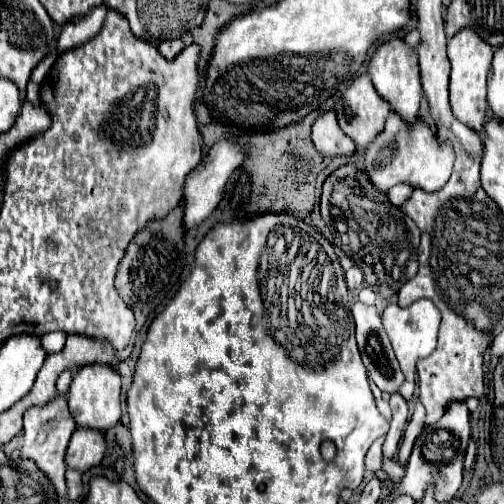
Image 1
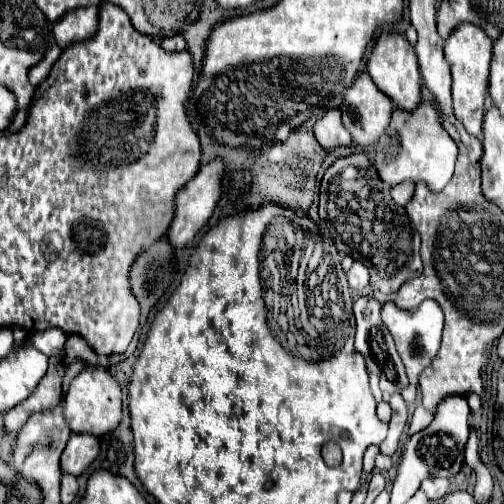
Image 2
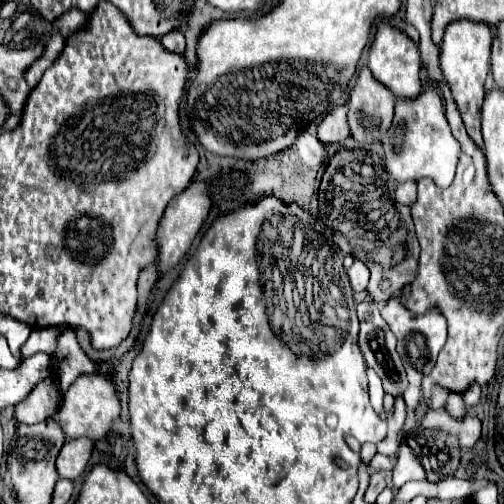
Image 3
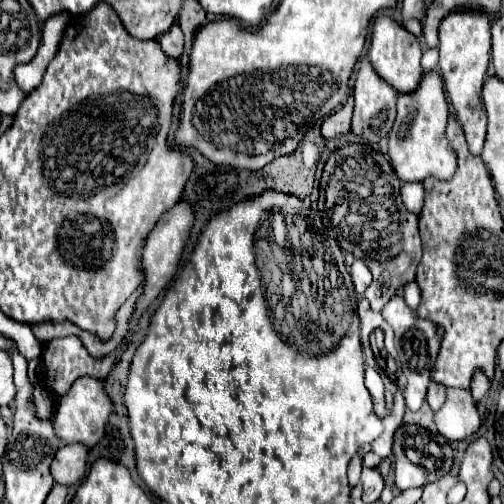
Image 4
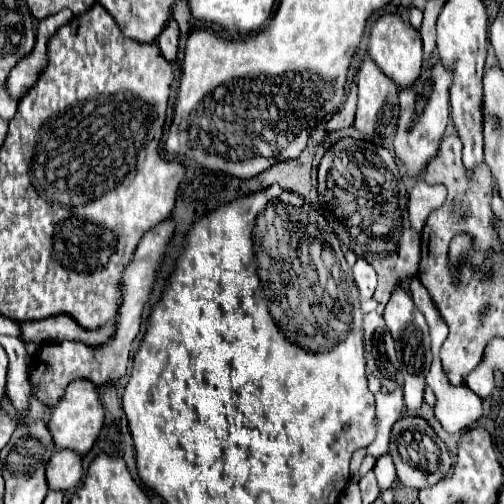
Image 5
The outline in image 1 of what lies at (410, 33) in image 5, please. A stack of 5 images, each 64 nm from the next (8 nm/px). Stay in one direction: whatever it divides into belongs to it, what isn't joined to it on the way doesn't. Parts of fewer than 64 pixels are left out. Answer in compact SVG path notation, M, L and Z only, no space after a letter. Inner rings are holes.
M392 38L382 42L368 64L368 74L372 78L372 84L376 92L390 102L392 110L398 112L404 120L414 122L420 110L420 98L422 98L422 80L418 70L418 54L414 48L410 48L402 38Z

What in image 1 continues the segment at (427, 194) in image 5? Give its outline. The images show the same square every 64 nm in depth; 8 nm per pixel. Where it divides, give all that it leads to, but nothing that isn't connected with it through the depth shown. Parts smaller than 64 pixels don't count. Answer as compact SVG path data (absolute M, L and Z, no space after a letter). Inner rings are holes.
M410 184L394 186L394 188L390 188L390 190L388 190L388 200L390 200L394 206L402 206L402 204L410 198L412 190L414 190L414 188L412 188Z

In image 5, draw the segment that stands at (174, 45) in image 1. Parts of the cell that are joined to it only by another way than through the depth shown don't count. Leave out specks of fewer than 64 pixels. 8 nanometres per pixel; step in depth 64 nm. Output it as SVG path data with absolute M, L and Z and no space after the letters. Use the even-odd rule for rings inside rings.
M170 18L164 26L164 32L156 38L156 44L166 60L174 60L178 52L178 24Z

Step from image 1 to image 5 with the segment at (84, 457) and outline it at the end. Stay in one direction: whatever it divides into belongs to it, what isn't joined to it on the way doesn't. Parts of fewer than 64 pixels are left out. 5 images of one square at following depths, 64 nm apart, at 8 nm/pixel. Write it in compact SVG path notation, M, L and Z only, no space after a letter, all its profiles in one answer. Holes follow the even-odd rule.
M60 450L56 452L46 466L46 480L50 490L66 492L76 488L82 478L82 458L76 452Z

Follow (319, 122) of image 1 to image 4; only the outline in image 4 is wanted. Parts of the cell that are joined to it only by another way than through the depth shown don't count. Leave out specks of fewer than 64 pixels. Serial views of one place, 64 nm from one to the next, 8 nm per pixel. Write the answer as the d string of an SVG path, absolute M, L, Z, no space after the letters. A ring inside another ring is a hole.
M348 96L346 104L336 112L332 114L328 120L324 120L322 124L322 136L324 138L334 138L334 136L340 136L344 132L350 132L350 122L352 122L352 96Z

